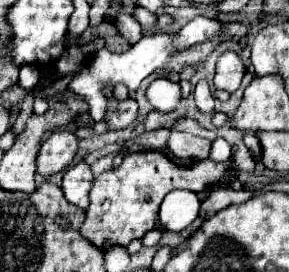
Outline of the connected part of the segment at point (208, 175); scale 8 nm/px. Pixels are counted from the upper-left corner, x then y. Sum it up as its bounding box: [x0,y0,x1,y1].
[80,150,232,250]

